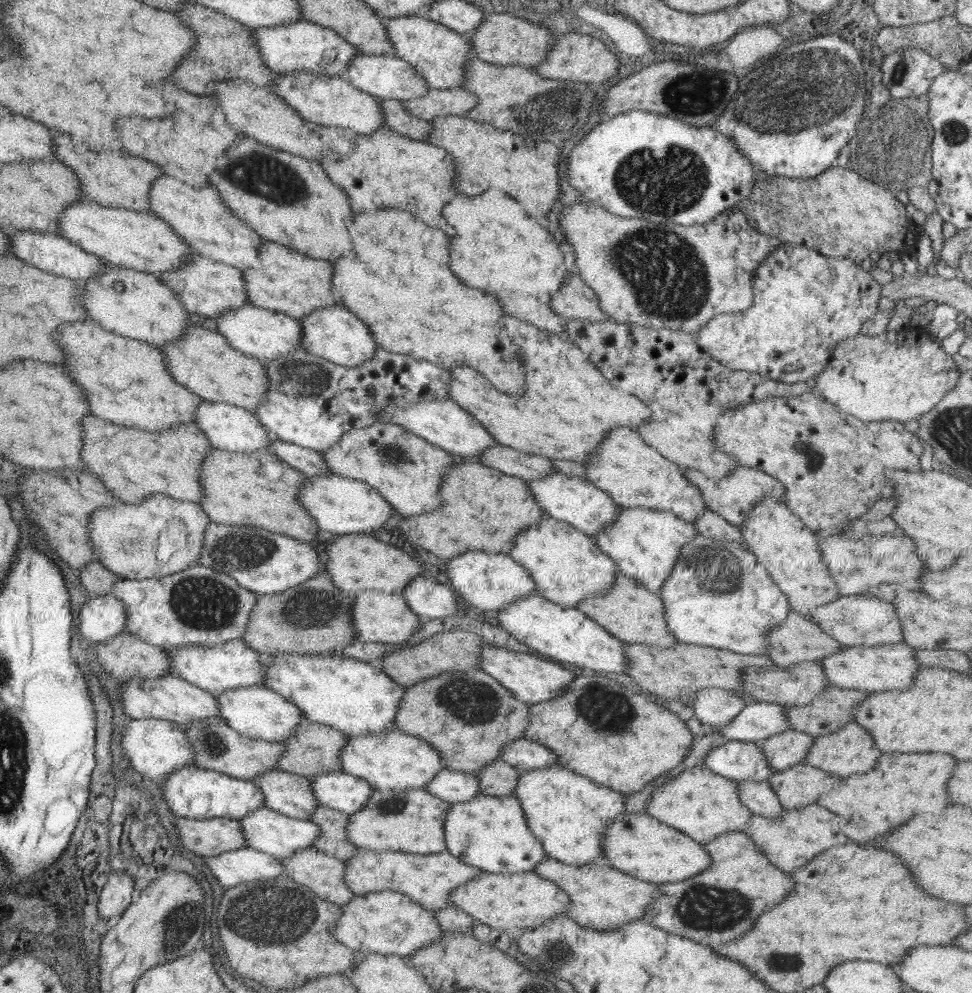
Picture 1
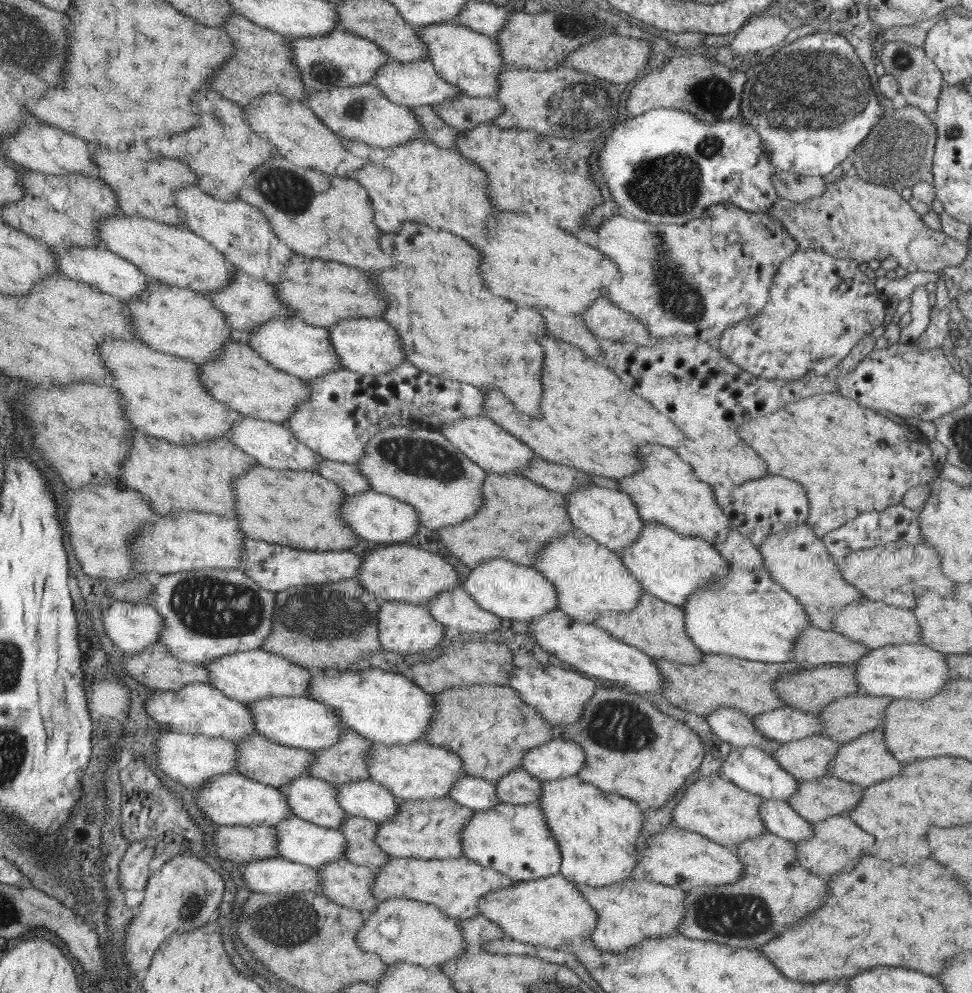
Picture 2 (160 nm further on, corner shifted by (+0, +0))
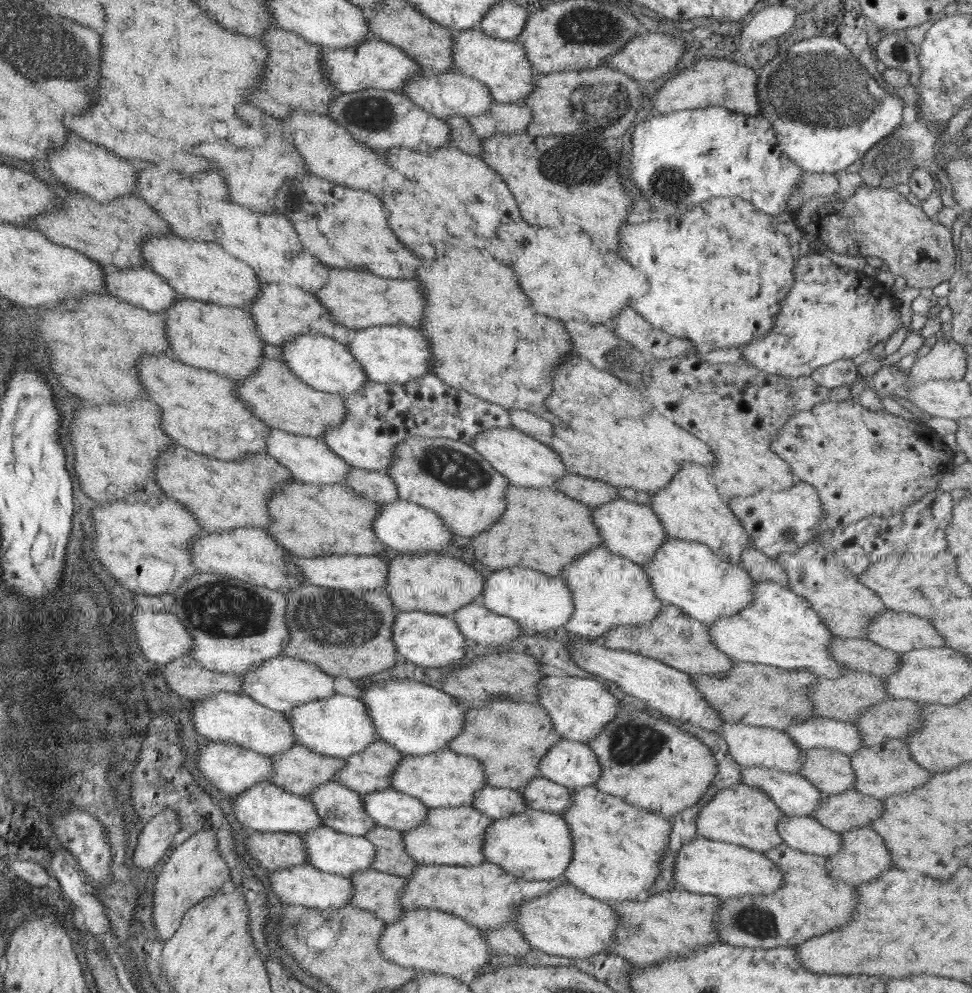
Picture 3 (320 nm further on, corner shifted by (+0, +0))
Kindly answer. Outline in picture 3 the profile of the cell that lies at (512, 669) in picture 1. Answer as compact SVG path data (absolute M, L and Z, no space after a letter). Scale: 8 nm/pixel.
M545 676L538 687L538 705L548 714L555 731L564 739L588 745L618 715L618 694L602 686L604 681L580 677Z

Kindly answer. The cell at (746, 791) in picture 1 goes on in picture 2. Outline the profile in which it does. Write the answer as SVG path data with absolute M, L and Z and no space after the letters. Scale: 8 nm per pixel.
M763 799L759 813L767 830L784 840L796 843L815 834L813 824L802 818L786 801Z

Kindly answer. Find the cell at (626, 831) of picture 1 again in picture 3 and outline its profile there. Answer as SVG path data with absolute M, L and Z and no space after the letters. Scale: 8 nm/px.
M697 836L680 847L676 856L675 879L677 888L691 893L724 898L772 894L785 882L785 872L764 853L754 852L736 844Z

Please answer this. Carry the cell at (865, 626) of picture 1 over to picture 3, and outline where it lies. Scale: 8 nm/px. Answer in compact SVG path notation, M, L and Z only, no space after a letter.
M889 609L871 618L865 638L899 654L926 647L948 646L926 617Z

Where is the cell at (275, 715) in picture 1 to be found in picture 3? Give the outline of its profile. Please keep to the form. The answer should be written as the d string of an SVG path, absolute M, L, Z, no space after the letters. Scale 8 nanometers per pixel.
M340 676L340 690L344 690L344 694L308 702L286 715L292 723L298 745L308 747L321 755L346 759L367 749L379 738L367 707L364 706L364 702L360 702L364 697L364 691L360 688L356 690L356 694L352 694L352 679L347 676Z

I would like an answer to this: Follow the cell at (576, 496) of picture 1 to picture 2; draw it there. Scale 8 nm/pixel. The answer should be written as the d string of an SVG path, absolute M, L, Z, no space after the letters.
M591 483L565 496L567 511L575 528L617 554L624 550L625 546L634 544L644 528L645 520L637 511L635 502L622 490L599 487Z

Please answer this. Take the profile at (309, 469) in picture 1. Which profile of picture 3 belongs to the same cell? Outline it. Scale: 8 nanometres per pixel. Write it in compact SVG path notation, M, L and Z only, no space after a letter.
M351 467L351 472L343 482L366 498L381 504L388 504L399 499L396 483L385 471L364 470L356 467Z

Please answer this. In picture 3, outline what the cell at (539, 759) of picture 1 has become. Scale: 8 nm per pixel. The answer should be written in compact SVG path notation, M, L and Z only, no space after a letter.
M562 739L542 757L540 777L569 789L593 786L601 777L601 766L591 746L576 740Z

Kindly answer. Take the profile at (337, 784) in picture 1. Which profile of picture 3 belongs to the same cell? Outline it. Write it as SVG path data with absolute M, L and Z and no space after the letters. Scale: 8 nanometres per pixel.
M389 787L363 795L367 813L375 819L375 824L399 831L412 830L427 820L432 808L419 798L404 794Z

